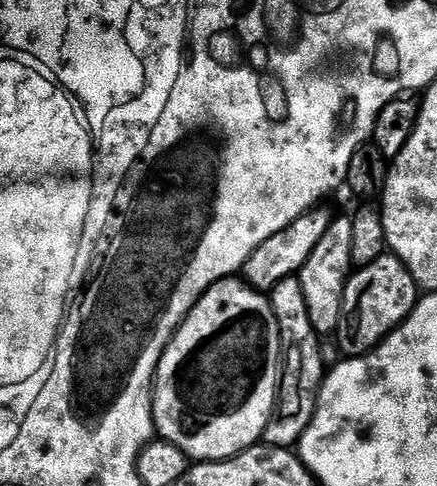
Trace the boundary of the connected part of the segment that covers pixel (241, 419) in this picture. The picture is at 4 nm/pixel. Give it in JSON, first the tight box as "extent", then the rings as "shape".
{"extent":[153,277,283,463],"shape":[[[237,277],[220,279],[211,289],[207,289],[189,311],[189,316],[182,321],[177,328],[173,339],[167,345],[163,357],[157,366],[157,378],[153,389],[153,425],[156,434],[166,443],[174,443],[190,460],[203,463],[217,463],[221,459],[233,459],[236,455],[242,455],[248,447],[258,446],[261,434],[271,427],[273,412],[277,409],[277,400],[281,389],[281,377],[283,374],[283,355],[281,359],[281,339],[283,332],[281,322],[275,317],[270,296],[257,290],[248,282]]]}

